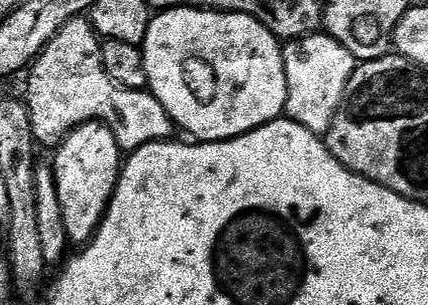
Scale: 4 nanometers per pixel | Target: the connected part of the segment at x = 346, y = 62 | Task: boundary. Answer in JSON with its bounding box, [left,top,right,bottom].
[283,32,356,136]

